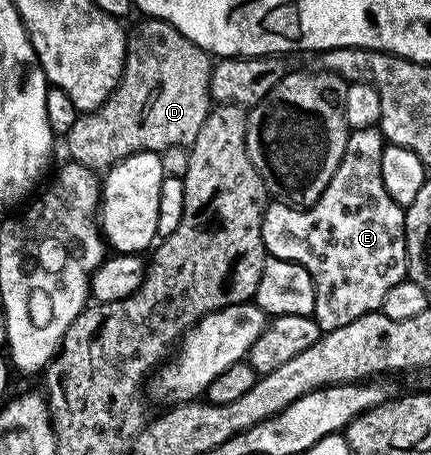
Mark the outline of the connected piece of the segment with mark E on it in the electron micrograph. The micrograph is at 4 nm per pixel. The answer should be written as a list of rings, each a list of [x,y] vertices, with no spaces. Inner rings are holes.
[[[375,126],[352,129],[347,136],[345,156],[329,188],[313,205],[306,208],[286,206],[272,201],[263,211],[261,236],[263,246],[272,258],[301,264],[309,272],[315,285],[314,320],[320,331],[336,330],[366,314],[376,313],[385,300],[385,292],[393,284],[407,278],[407,245],[405,244],[404,207],[399,206],[385,192],[385,180],[381,180],[381,152],[385,145],[383,134]]]

